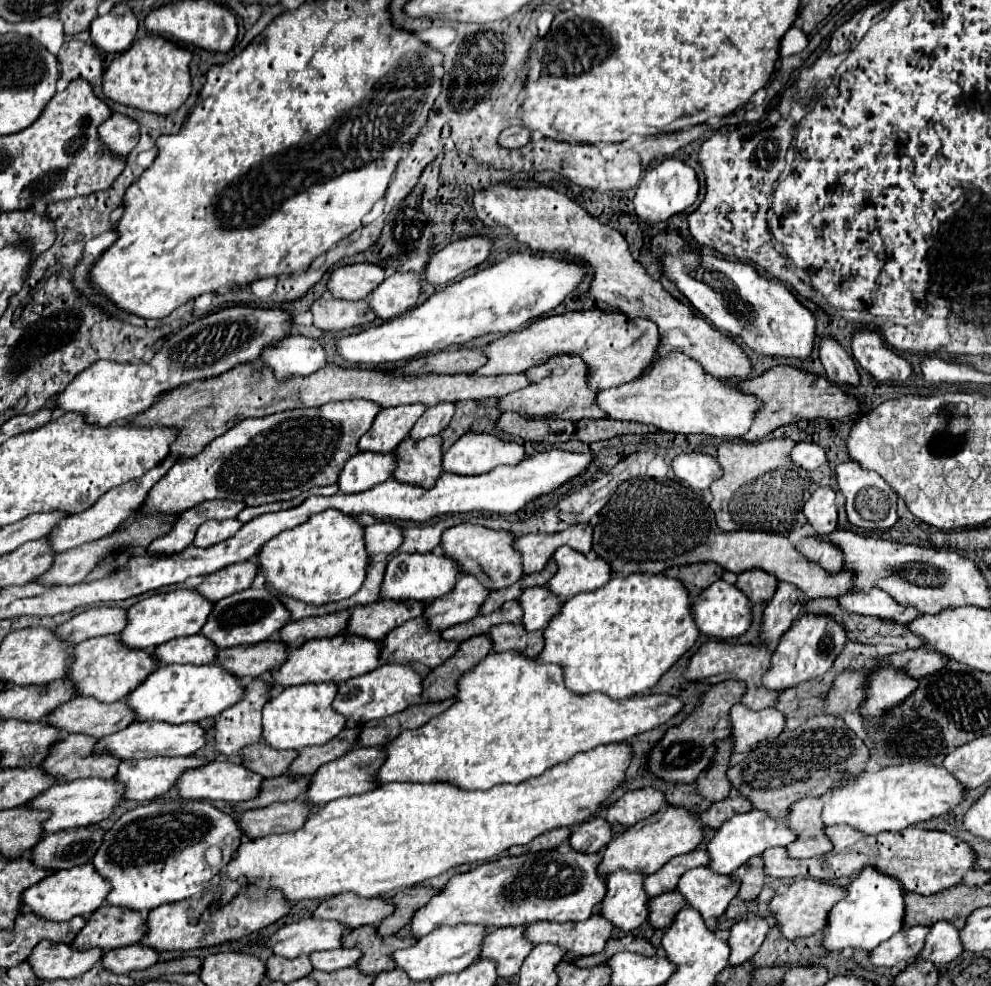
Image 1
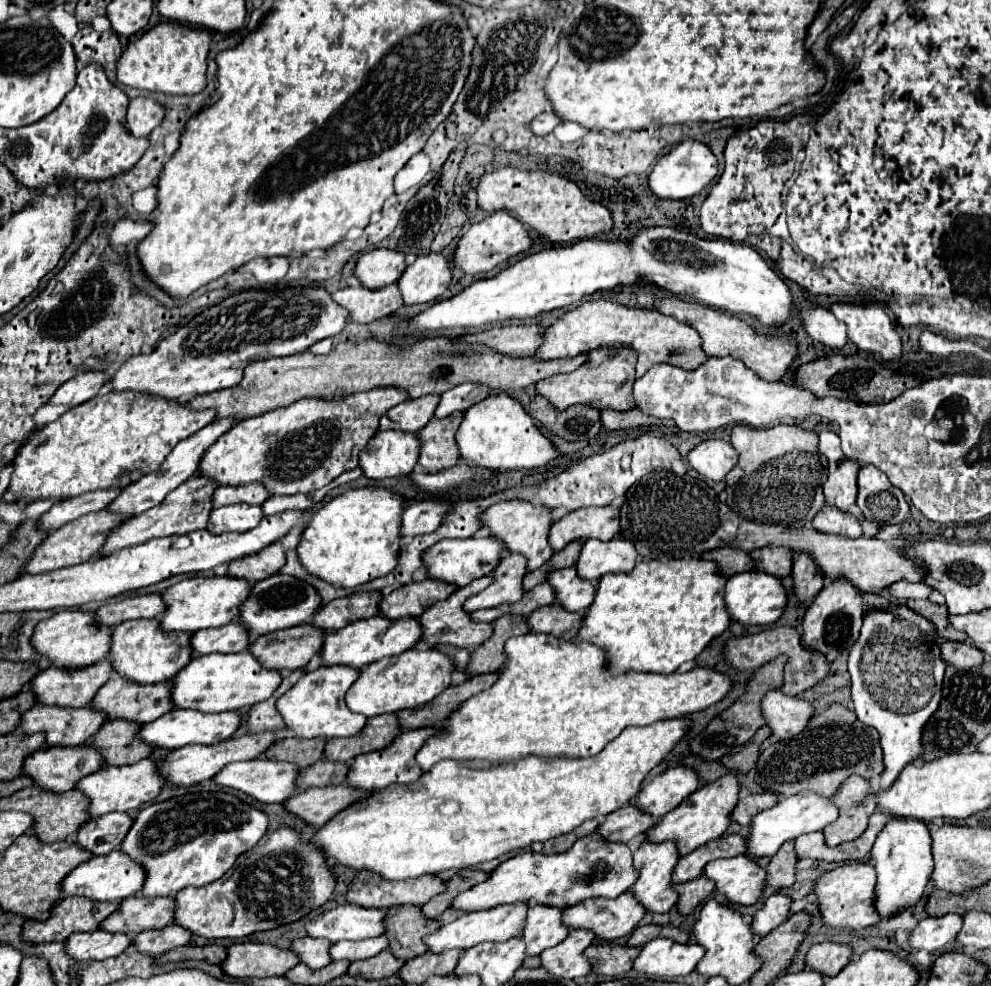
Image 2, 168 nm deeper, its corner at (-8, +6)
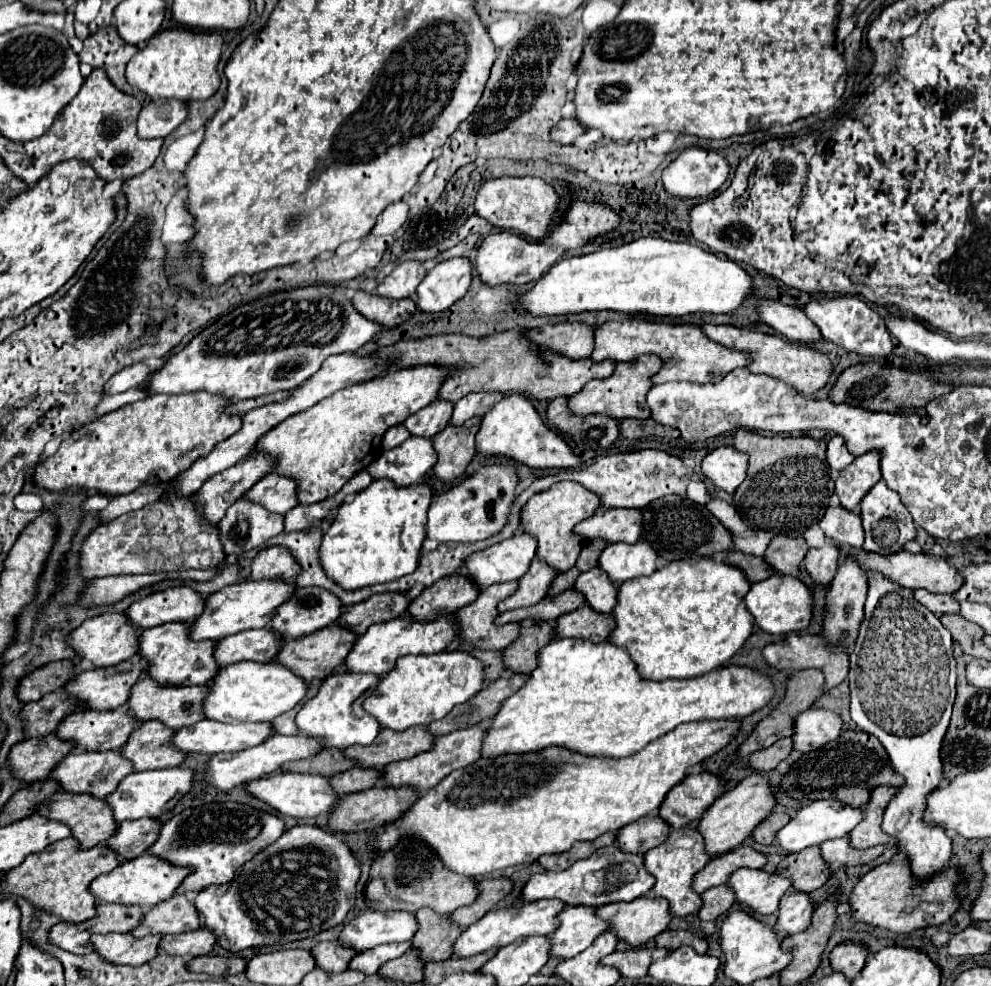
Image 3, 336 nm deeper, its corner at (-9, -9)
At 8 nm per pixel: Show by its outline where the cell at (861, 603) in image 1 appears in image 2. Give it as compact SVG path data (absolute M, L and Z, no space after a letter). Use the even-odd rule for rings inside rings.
M897 581L897 583L893 583L893 585L889 587L889 595L891 595L893 601L929 599L929 601L935 601L935 603L945 603L945 597L943 597L937 589L925 585L923 581L919 581L919 583L911 583L911 581Z

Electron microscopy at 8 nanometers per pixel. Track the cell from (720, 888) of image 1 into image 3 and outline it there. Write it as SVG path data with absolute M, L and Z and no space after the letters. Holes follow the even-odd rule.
M740 868L728 878L728 888L734 892L736 900L746 904L752 912L772 914L778 910L780 898L790 888L790 880L764 870Z

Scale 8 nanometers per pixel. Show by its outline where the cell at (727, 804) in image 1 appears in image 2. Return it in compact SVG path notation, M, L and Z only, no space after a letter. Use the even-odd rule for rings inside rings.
M761 793L761 795L743 797L743 799L739 801L739 805L735 807L735 811L731 813L731 821L737 821L739 825L747 827L749 821L751 821L757 813L773 807L777 801L779 801L779 797L777 797L775 793Z

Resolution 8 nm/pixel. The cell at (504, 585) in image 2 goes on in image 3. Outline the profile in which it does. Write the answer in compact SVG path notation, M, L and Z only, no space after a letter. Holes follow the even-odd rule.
M534 560L528 568L528 572L518 580L518 588L514 594L510 594L506 600L502 600L496 610L498 612L506 612L506 610L514 610L514 608L524 608L524 606L532 606L538 600L542 600L546 596L546 588L550 586L550 580L556 576L556 572L550 572L550 568L546 568L546 564L542 564L542 560Z

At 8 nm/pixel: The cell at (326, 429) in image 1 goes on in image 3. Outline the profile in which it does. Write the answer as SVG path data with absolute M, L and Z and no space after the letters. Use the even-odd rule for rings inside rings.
M416 366L344 388L274 426L256 442L254 452L264 452L270 458L274 456L278 462L274 462L276 468L272 472L296 480L298 504L308 506L322 502L378 458L386 430L402 424L410 414L428 406L436 398L446 376L446 368Z

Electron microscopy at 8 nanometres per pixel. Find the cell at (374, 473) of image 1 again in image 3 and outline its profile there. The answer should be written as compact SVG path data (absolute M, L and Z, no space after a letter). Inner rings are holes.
M414 438L402 442L396 448L384 450L370 466L368 472L374 480L392 480L396 486L410 486L422 482L424 474L436 462L436 450L432 440Z

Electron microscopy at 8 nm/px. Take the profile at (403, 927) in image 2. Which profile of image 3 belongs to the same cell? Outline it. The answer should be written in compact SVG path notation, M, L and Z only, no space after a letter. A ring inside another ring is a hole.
M422 908L416 914L418 930L412 938L412 948L418 950L422 962L440 962L452 956L452 944L462 930L448 922L446 916L436 916L430 908Z

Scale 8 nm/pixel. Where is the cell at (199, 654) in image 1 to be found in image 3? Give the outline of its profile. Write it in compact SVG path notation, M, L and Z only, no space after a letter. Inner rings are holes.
M268 628L262 630L246 630L234 636L226 636L226 640L218 640L214 648L214 658L220 666L252 660L252 662L270 662L280 646L280 638L276 638Z

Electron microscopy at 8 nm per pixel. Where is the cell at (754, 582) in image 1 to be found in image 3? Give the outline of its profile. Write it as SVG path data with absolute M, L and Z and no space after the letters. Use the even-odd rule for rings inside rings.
M774 536L764 560L770 564L772 570L780 574L792 574L796 576L800 572L800 564L808 552L808 546L804 538L790 538L790 536Z

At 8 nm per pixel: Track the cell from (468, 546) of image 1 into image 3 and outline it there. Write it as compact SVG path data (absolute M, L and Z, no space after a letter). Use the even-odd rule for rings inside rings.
M558 482L554 484L554 488L534 494L528 500L528 504L520 512L520 524L522 532L530 534L536 540L536 558L544 560L554 572L566 572L576 564L578 554L586 544L586 540L578 540L572 530L580 520L592 516L596 510L600 510L598 500L594 500L594 496L586 492L586 488L574 482Z

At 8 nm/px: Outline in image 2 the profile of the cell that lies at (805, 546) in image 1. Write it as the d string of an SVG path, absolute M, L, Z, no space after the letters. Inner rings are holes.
M825 505L821 513L813 519L813 527L823 533L839 533L847 537L861 537L863 527L857 517L851 513L841 513L841 509L833 509L833 505Z

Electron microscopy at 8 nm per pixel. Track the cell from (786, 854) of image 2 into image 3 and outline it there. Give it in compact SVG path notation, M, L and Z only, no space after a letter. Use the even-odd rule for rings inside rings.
M810 846L802 852L788 854L776 868L778 876L792 882L790 892L814 892L828 880L828 866L820 856L818 846Z

